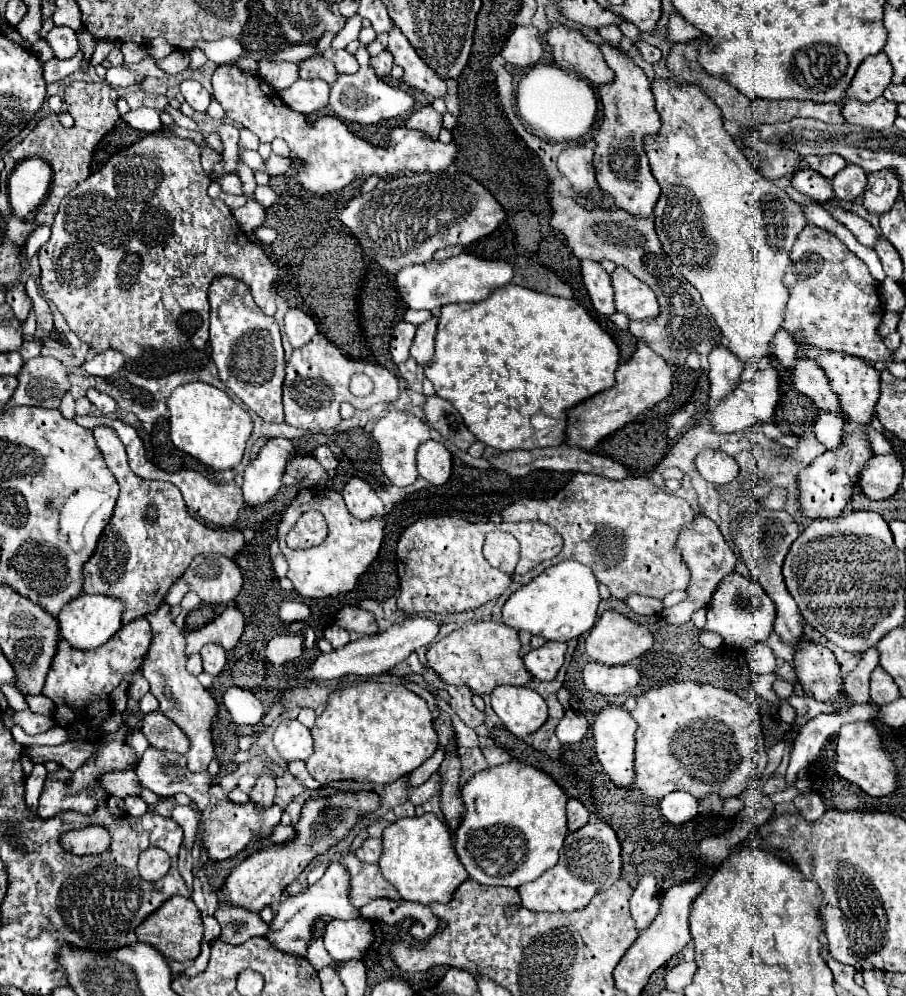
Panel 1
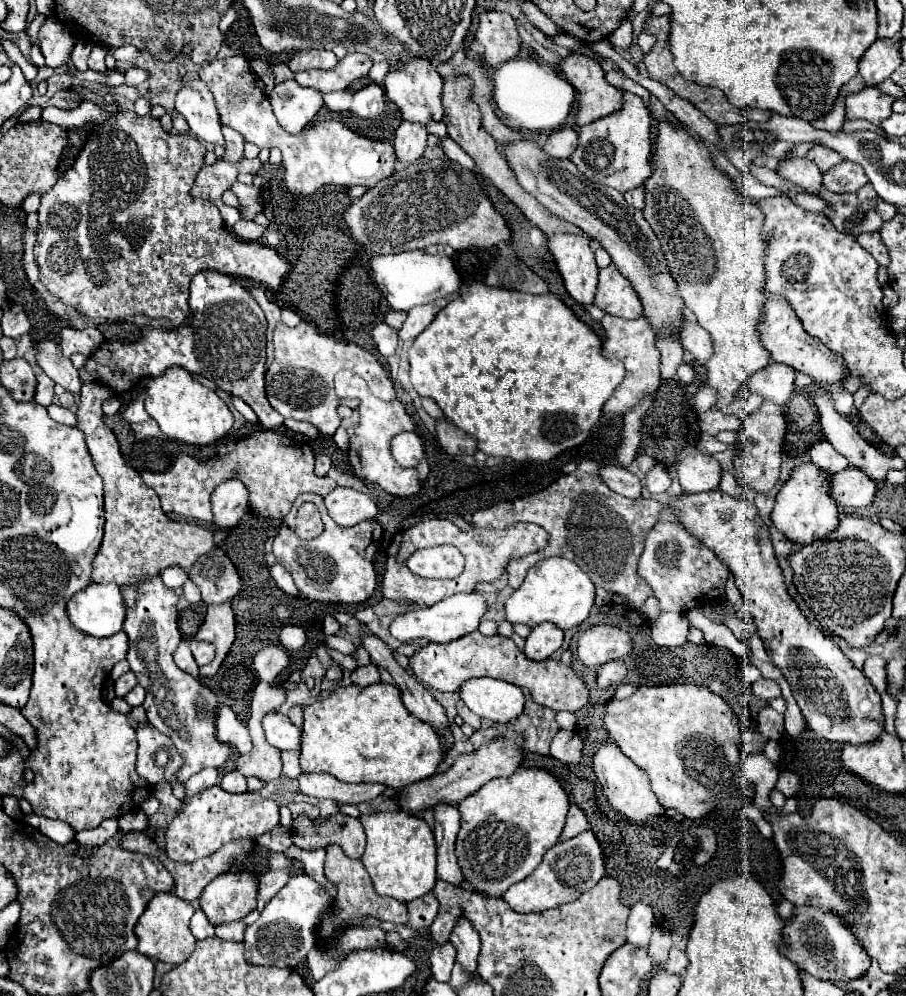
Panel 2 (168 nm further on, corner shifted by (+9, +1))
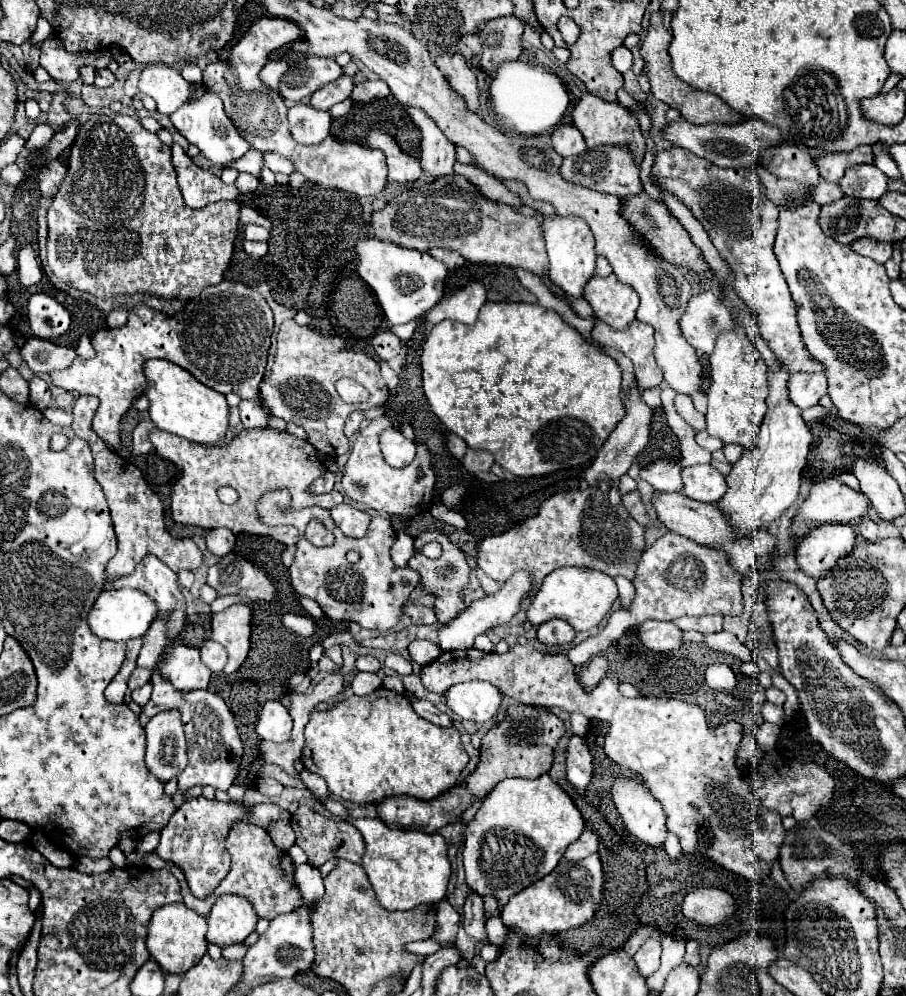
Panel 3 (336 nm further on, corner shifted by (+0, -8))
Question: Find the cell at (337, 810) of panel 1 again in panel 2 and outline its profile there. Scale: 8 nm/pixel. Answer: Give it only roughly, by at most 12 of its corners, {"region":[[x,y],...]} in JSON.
{"region":[[233,871],[201,893],[213,925],[257,907],[259,877]]}

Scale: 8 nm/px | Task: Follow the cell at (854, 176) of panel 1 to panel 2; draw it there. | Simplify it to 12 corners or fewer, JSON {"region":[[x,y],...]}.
{"region":[[851,161],[823,175],[823,187],[833,193],[853,193],[869,179]]}

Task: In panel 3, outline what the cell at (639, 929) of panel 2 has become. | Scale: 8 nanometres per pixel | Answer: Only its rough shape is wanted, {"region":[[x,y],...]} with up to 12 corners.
{"region":[[648,940],[636,954],[638,972],[648,978],[660,966],[660,944]]}

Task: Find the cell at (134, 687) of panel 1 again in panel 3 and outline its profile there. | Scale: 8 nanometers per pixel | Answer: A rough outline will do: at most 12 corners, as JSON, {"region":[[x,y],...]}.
{"region":[[136,668],[128,680],[128,688],[134,690],[150,680],[150,668]]}

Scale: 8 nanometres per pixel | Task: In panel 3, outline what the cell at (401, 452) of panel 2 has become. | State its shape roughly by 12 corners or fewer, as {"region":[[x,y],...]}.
{"region":[[396,428],[380,434],[384,460],[394,468],[408,466],[414,442]]}

